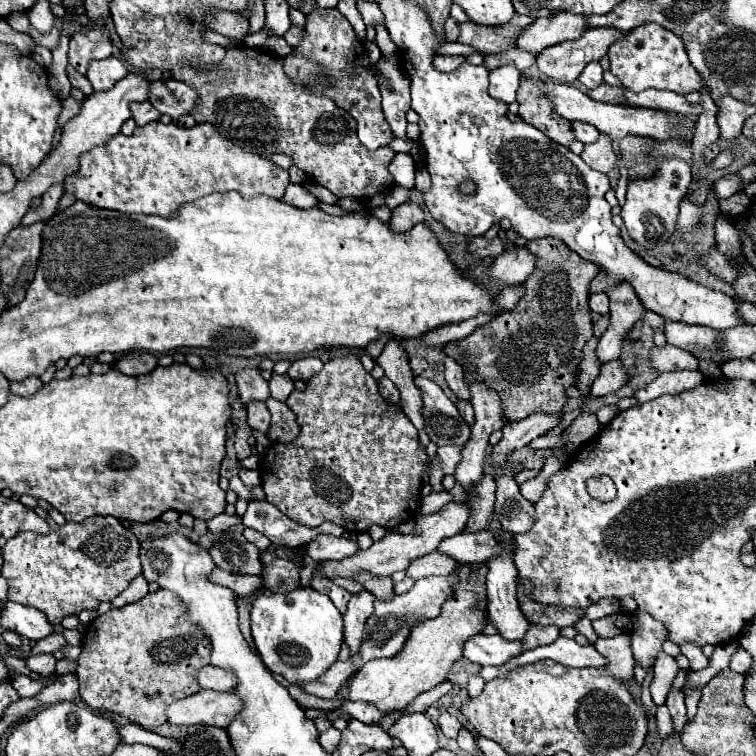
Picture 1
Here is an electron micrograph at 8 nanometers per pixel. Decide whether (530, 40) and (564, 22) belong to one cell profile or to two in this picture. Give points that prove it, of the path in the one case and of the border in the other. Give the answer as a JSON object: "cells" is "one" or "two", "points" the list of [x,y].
{"cells":"one","points":[[558,24]]}

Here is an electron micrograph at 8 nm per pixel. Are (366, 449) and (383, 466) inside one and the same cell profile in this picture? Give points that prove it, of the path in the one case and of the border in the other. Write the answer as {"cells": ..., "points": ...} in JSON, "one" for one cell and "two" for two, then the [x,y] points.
{"cells":"one","points":[[370,457]]}

